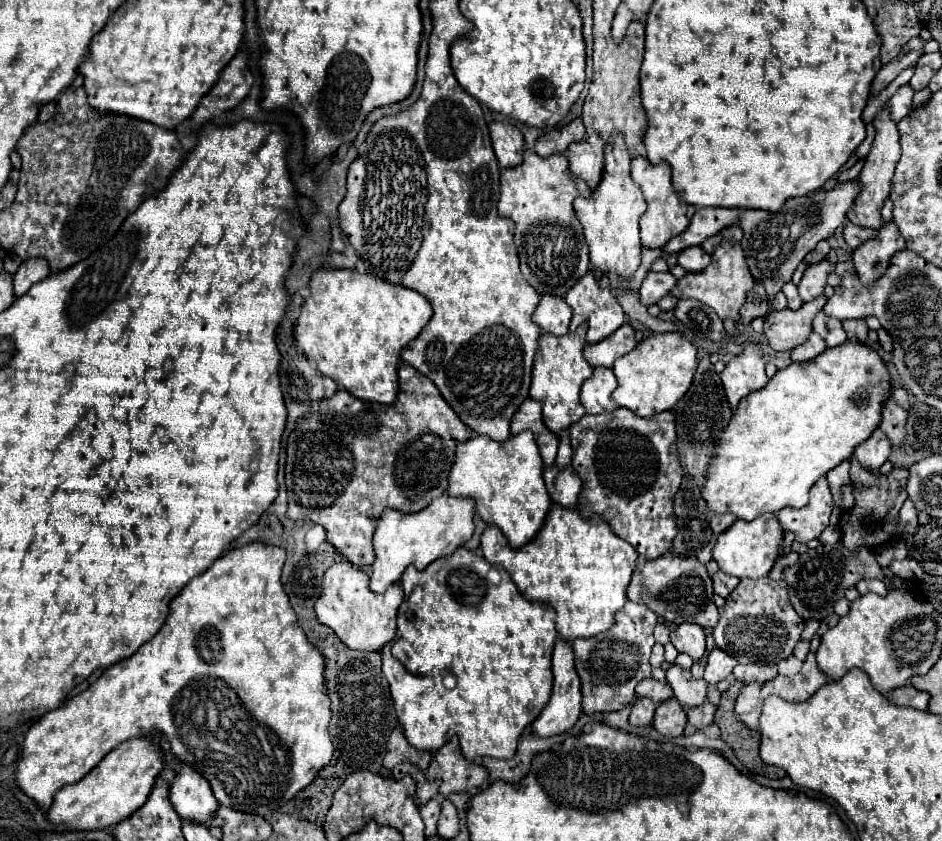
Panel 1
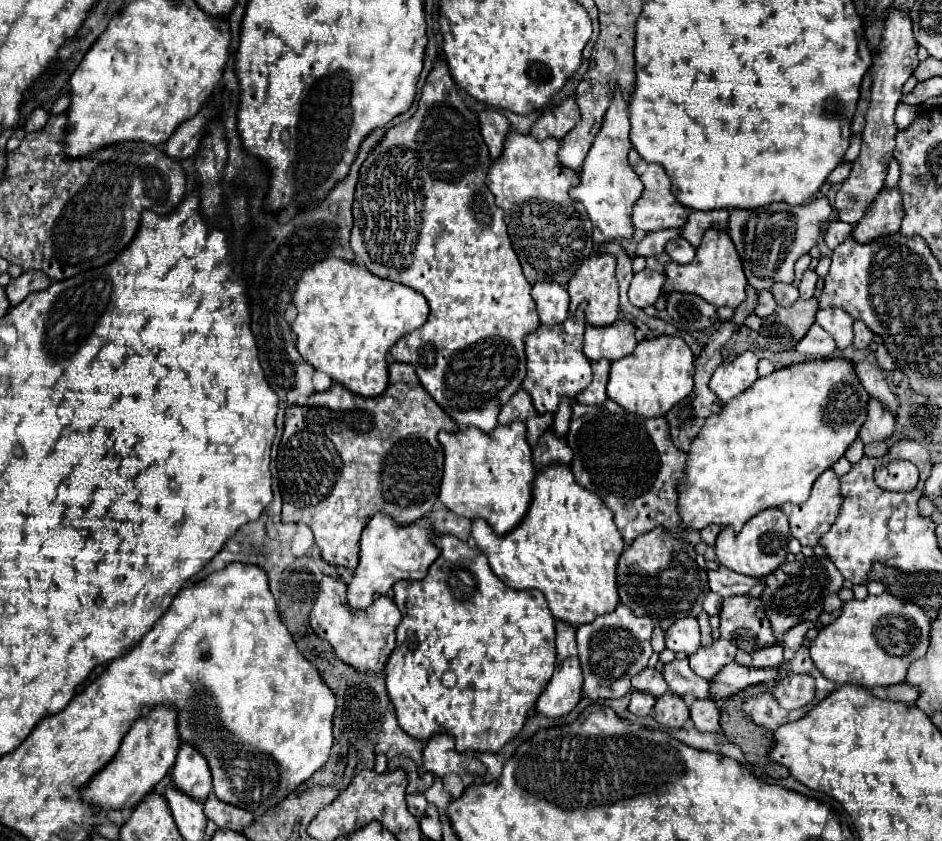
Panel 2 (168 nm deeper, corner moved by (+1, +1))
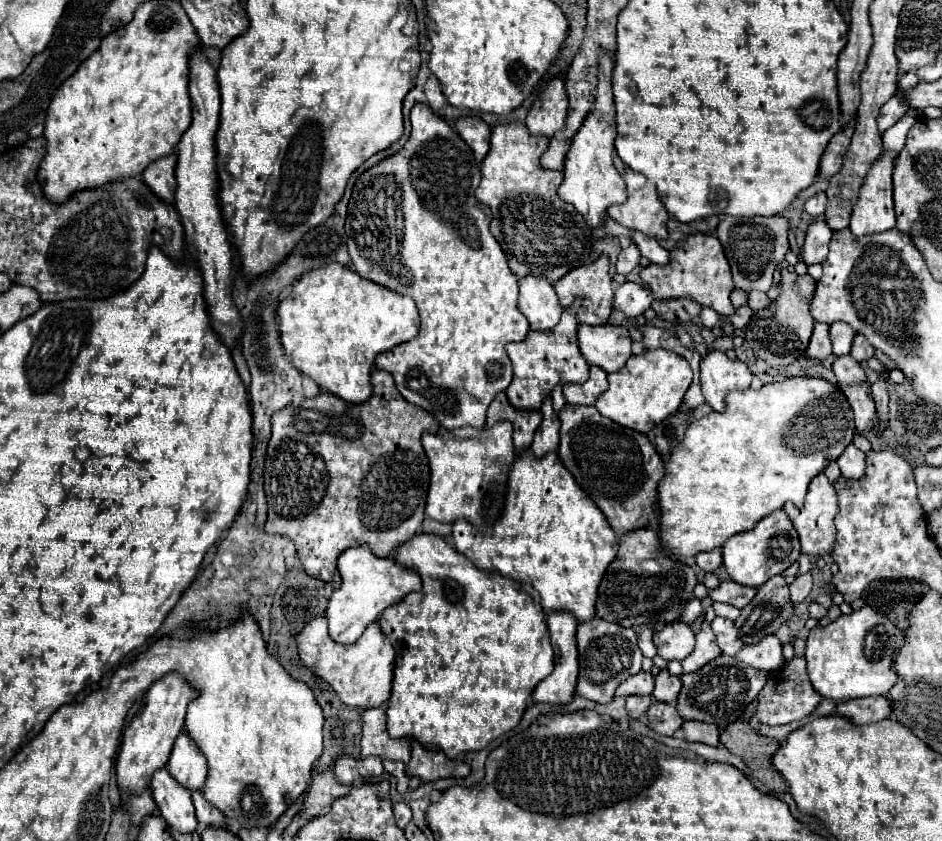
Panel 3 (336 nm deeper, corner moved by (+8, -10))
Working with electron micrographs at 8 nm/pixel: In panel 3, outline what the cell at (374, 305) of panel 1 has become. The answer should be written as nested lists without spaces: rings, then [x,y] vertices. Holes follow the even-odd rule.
[[[341,264],[303,274],[291,296],[277,306],[279,334],[291,364],[345,402],[365,402],[371,396],[371,366],[375,356],[391,350],[419,332],[419,312],[409,296],[361,278]]]

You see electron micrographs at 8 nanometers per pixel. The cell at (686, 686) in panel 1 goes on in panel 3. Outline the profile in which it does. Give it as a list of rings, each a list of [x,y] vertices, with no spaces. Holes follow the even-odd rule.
[[[661,670],[655,676],[655,690],[653,690],[653,698],[657,702],[667,702],[673,704],[677,694],[681,690],[681,678],[679,676],[671,676],[669,670]]]

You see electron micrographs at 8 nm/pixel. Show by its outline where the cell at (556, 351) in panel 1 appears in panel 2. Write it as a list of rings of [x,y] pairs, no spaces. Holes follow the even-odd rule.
[[[580,317],[566,319],[558,327],[546,327],[540,325],[534,333],[526,335],[526,379],[522,387],[530,393],[532,403],[540,415],[544,413],[556,413],[562,399],[574,401],[580,391],[584,391],[592,379],[590,361],[582,353],[582,341],[584,341],[584,321]]]

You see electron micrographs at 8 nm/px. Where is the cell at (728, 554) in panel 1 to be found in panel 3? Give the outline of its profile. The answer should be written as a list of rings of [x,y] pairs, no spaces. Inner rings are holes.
[[[783,510],[771,512],[763,520],[757,522],[753,530],[739,532],[731,536],[723,544],[723,566],[731,580],[743,584],[743,586],[763,586],[771,576],[781,574],[785,568],[797,562],[801,554],[801,544],[799,544],[799,534],[795,532],[793,522]]]

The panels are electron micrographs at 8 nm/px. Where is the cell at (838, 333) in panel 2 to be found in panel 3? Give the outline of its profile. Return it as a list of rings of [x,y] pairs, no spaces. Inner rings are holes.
[[[835,322],[831,324],[831,342],[833,342],[833,354],[835,356],[843,356],[851,352],[851,344],[855,338],[855,330],[845,324],[845,322]]]

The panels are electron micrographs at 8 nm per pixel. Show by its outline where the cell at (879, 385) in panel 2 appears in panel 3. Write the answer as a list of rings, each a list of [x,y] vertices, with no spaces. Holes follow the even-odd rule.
[[[849,354],[847,356],[835,356],[835,360],[833,360],[833,372],[837,376],[839,386],[859,384],[859,382],[867,380],[867,374],[861,368],[861,364],[855,362]]]

